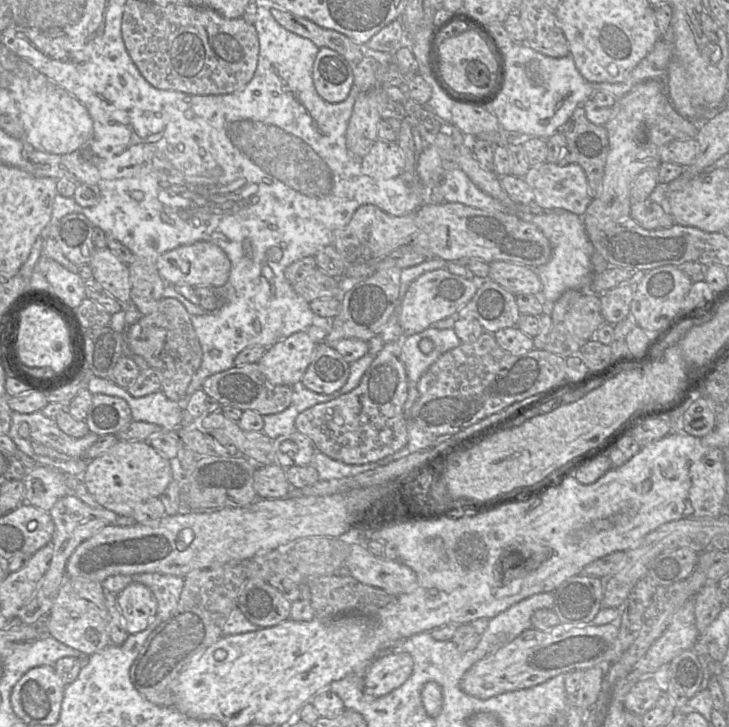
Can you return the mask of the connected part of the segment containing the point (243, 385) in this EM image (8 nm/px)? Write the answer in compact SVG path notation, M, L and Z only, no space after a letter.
M258 362L247 363L213 374L206 378L202 389L221 405L231 405L244 410L254 410L259 414L275 414L285 410L292 401L294 388L287 385L274 385L261 372Z

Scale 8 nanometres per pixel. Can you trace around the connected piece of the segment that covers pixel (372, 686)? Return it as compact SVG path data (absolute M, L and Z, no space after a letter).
M387 651L379 654L363 675L367 695L381 697L399 688L411 676L413 658L404 651Z

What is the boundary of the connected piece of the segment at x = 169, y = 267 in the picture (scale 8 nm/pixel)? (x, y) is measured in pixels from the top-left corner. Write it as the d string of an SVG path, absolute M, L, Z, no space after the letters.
M197 241L189 245L181 245L164 252L155 261L157 271L168 285L223 286L228 282L230 260L217 245L207 241Z

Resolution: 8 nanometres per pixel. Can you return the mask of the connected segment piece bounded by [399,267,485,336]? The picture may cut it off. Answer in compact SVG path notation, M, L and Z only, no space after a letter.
M446 267L427 271L415 279L409 286L400 303L399 324L403 336L419 333L433 323L449 316L468 303L485 279L465 279L450 273Z

